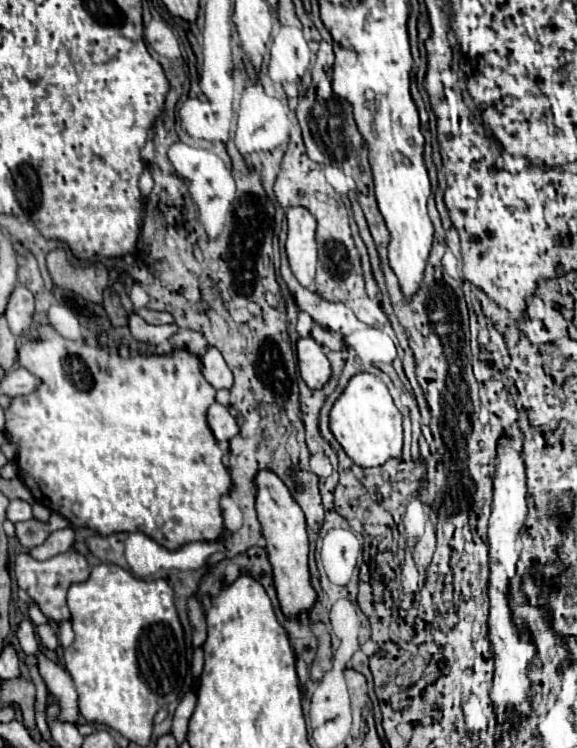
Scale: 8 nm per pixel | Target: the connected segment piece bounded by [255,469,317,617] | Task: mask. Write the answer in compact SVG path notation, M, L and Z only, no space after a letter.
M261 469L255 475L255 507L261 523L263 537L267 541L265 549L269 555L269 563L273 567L273 581L277 589L277 597L281 603L281 609L287 617L297 617L301 611L309 611L315 603L315 589L309 581L309 567L307 567L307 529L305 529L305 515L297 501L291 497L287 485L273 473L271 469Z

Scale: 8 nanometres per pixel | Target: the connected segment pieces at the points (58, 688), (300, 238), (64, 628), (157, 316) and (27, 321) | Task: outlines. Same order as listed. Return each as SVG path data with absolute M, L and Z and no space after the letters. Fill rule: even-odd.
M47 657L39 659L39 673L47 685L47 691L53 693L61 705L61 719L77 723L79 707L77 707L77 691L71 675L63 667L49 661Z
M289 207L287 209L287 257L295 279L309 287L315 277L317 265L317 243L315 243L315 227L313 215L303 207Z
M61 621L59 623L59 641L61 641L61 647L71 645L71 641L73 641L73 629L71 629L69 621Z
M139 309L137 311L149 325L169 325L175 323L171 313L163 313L163 311L151 311L151 309Z
M17 283L13 293L9 295L9 303L5 309L5 317L9 323L9 329L17 335L21 331L27 331L31 327L31 317L33 317L35 305L33 305L33 293Z

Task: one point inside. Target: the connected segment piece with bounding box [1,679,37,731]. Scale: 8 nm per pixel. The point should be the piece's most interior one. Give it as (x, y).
(21, 692)

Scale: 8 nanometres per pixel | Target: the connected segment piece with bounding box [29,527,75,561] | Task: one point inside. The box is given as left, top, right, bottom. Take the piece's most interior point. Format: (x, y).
(60, 541)

